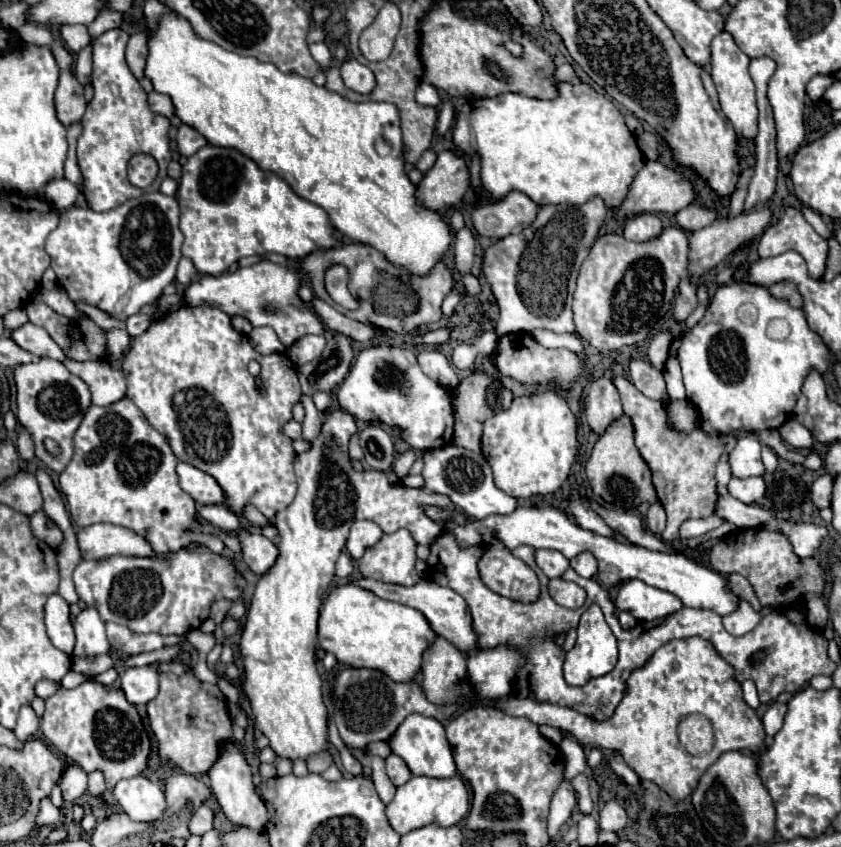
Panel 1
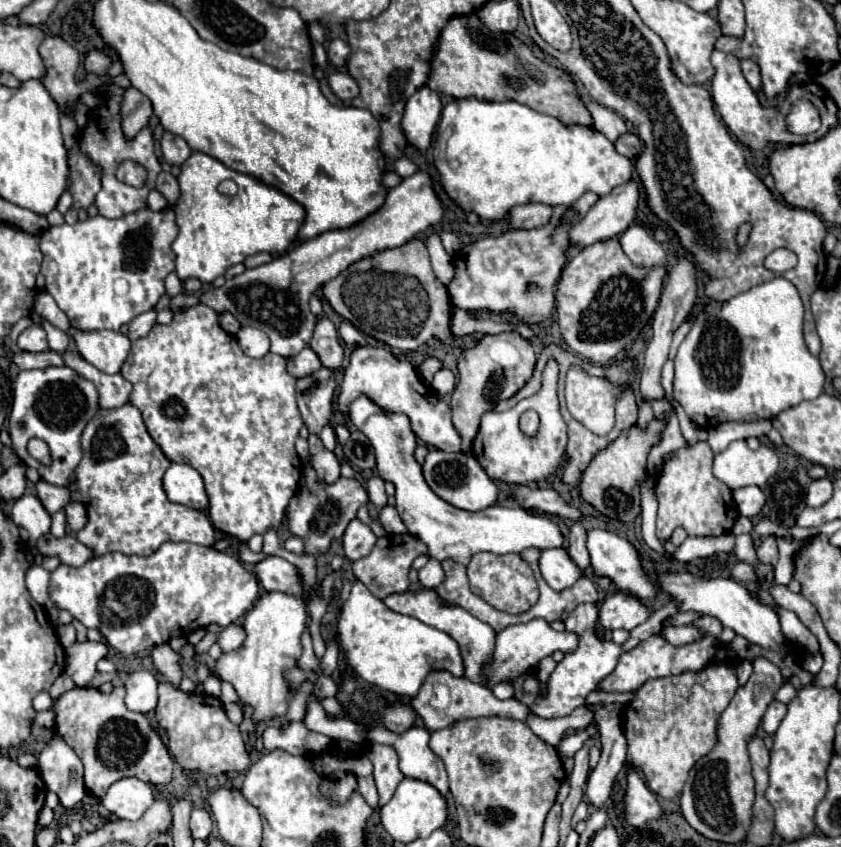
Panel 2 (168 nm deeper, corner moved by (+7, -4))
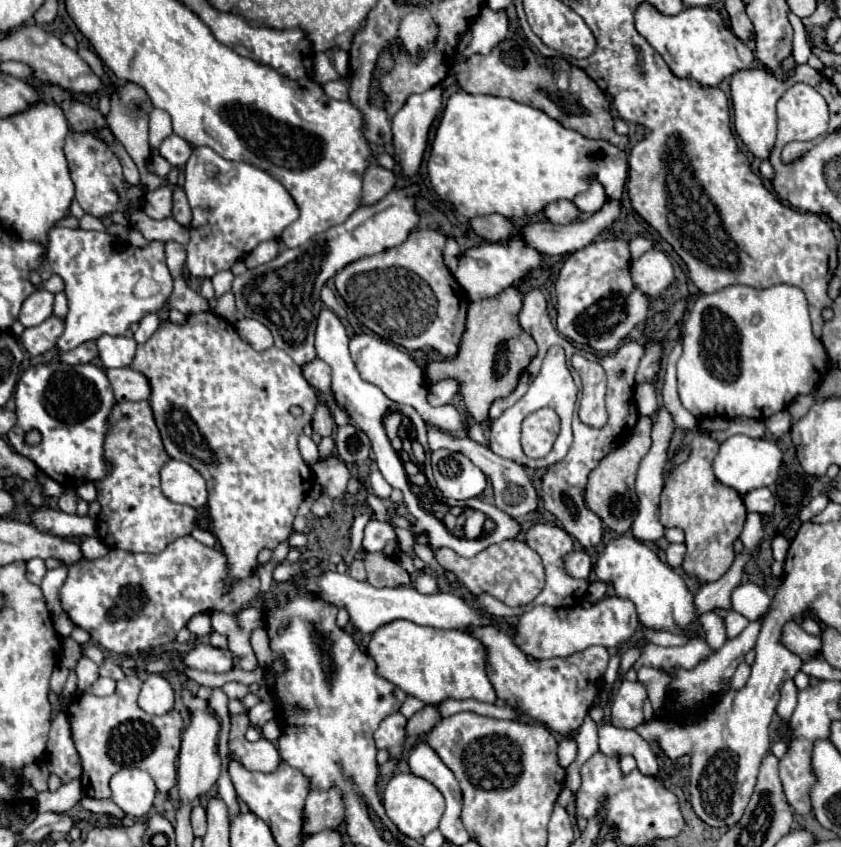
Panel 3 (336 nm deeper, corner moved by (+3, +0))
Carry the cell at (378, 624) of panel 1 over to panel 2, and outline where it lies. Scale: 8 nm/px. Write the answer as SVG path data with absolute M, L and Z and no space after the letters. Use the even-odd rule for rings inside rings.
M361 580L353 582L351 596L341 606L335 638L345 652L349 666L361 680L401 698L415 698L427 674L433 670L445 670L457 678L465 676L459 644L449 634L431 628L417 618L389 610Z

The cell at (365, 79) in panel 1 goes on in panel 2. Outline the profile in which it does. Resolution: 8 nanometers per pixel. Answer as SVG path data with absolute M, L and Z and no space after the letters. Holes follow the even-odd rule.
M345 70L331 72L327 80L329 80L331 92L343 102L349 102L359 94L359 86L355 86L355 82L351 82L351 76Z

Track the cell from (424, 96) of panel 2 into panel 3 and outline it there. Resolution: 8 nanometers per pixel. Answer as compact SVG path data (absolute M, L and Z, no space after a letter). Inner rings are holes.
M437 84L431 90L423 92L423 94L411 94L405 102L405 106L395 114L393 118L393 146L395 146L395 160L399 162L399 166L403 168L403 172L407 176L415 174L419 170L419 164L423 160L423 152L427 148L427 136L429 136L429 128L435 122L439 110L441 110L441 94L443 88Z

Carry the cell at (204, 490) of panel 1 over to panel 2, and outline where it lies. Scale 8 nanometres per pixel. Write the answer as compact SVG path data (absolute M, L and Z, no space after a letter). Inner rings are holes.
M173 462L163 476L163 490L175 504L183 504L195 510L207 508L207 494L201 474L189 464Z

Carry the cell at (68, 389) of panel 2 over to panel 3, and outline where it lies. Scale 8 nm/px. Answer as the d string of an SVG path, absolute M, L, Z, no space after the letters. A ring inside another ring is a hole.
M37 364L23 372L15 388L15 404L17 404L17 424L7 434L9 444L21 454L37 464L37 468L59 482L63 488L79 488L85 482L95 482L107 474L107 462L103 456L103 438L107 432L107 414L111 412L115 398L109 386L109 380L101 368L95 364ZM37 430L41 434L41 442L31 446L25 442L25 434Z

